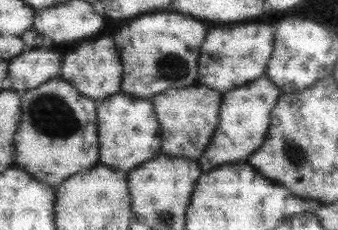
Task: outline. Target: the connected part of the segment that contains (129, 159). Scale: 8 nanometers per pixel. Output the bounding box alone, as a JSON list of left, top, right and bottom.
[94,92,160,175]

